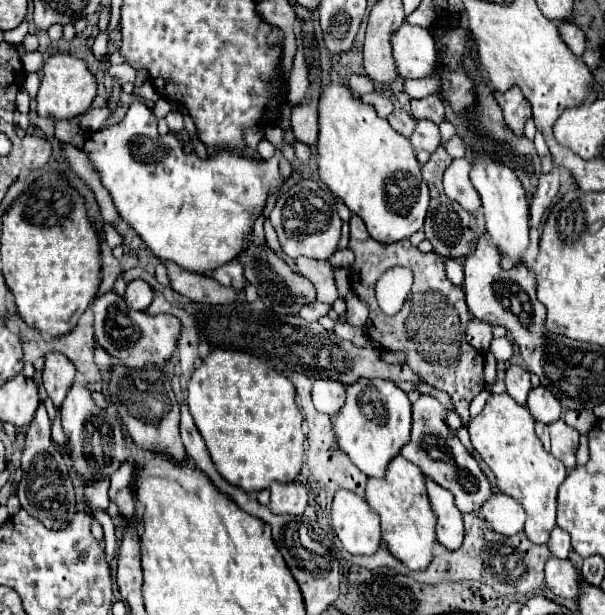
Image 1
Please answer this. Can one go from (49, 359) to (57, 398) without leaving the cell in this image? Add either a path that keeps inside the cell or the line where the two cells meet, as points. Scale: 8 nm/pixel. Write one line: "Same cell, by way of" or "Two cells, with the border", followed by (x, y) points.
Same cell, by way of (63, 384)

